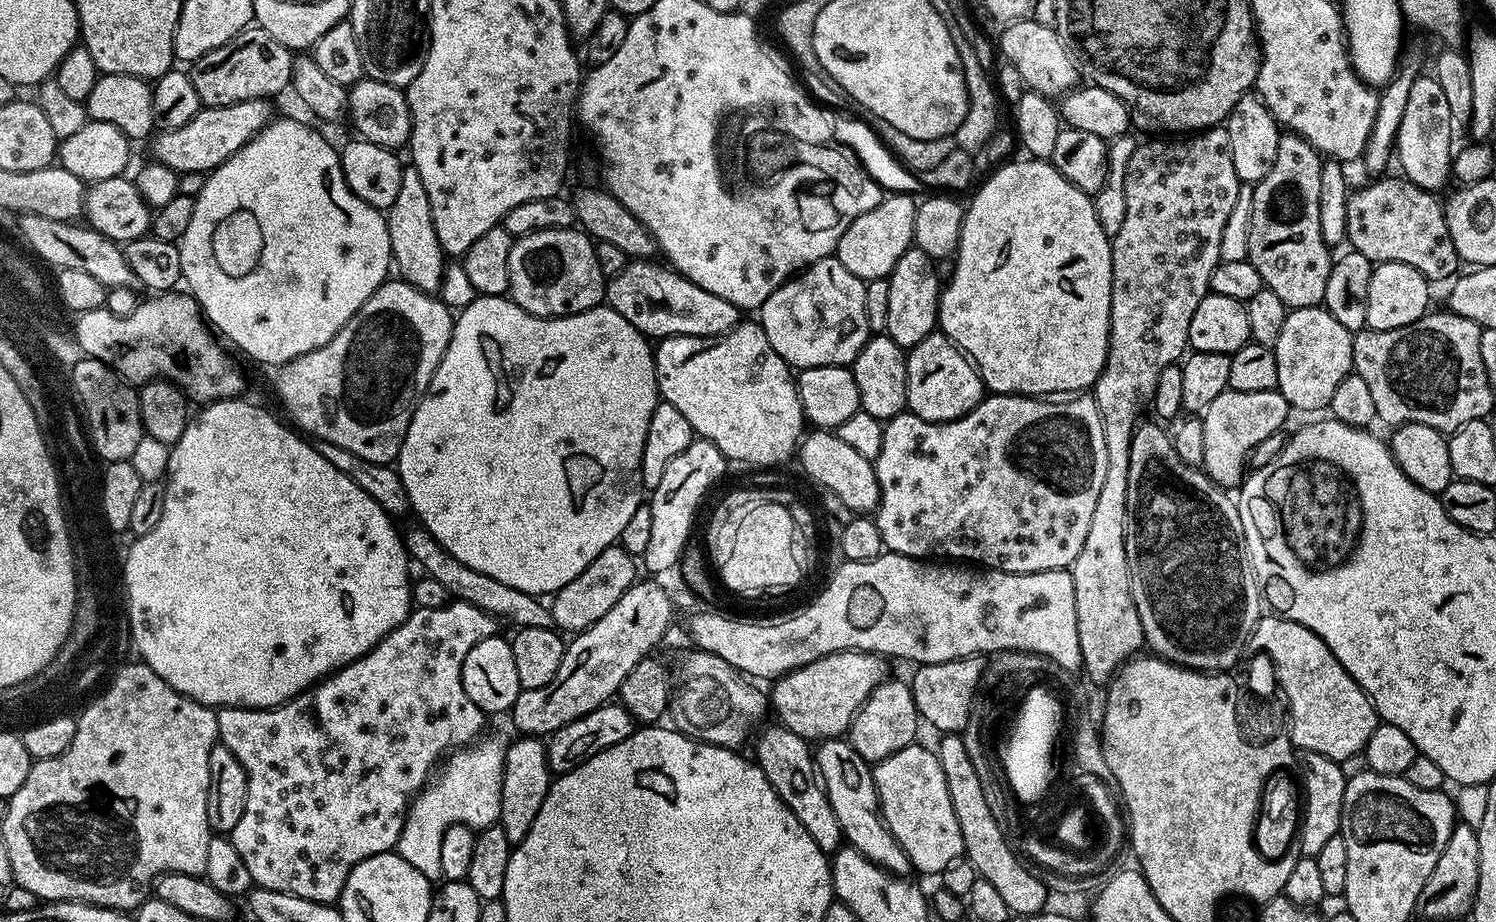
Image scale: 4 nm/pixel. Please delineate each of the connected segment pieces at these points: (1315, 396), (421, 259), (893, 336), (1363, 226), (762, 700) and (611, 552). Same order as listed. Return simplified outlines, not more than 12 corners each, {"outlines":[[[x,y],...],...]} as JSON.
{"outlines":[[[1323,306],[1294,308],[1274,349],[1289,409],[1328,408],[1352,337]],[[405,167],[386,210],[399,279],[439,293],[446,257],[430,198]],[[908,248],[887,277],[886,334],[911,350],[937,331],[942,280]],[[1403,175],[1353,191],[1347,243],[1424,276],[1462,264],[1441,201]],[[722,658],[674,668],[671,727],[743,749],[770,712]],[[625,548],[598,558],[551,597],[553,625],[579,634],[637,583]]]}

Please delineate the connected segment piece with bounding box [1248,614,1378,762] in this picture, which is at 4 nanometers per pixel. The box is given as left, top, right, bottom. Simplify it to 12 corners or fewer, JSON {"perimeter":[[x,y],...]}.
{"perimeter":[[1261,615],[1248,648],[1270,657],[1290,739],[1359,757],[1376,708],[1306,626]]}

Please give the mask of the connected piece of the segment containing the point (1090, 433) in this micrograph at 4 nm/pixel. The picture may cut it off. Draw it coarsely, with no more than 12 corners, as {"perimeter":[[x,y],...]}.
{"perimeter":[[1096,400],[884,424],[887,551],[1068,570],[1106,478]]}

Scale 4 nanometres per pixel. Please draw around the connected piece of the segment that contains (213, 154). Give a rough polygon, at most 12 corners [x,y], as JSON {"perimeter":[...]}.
{"perimeter":[[268,100],[201,107],[151,141],[156,162],[210,173],[274,116]]}

